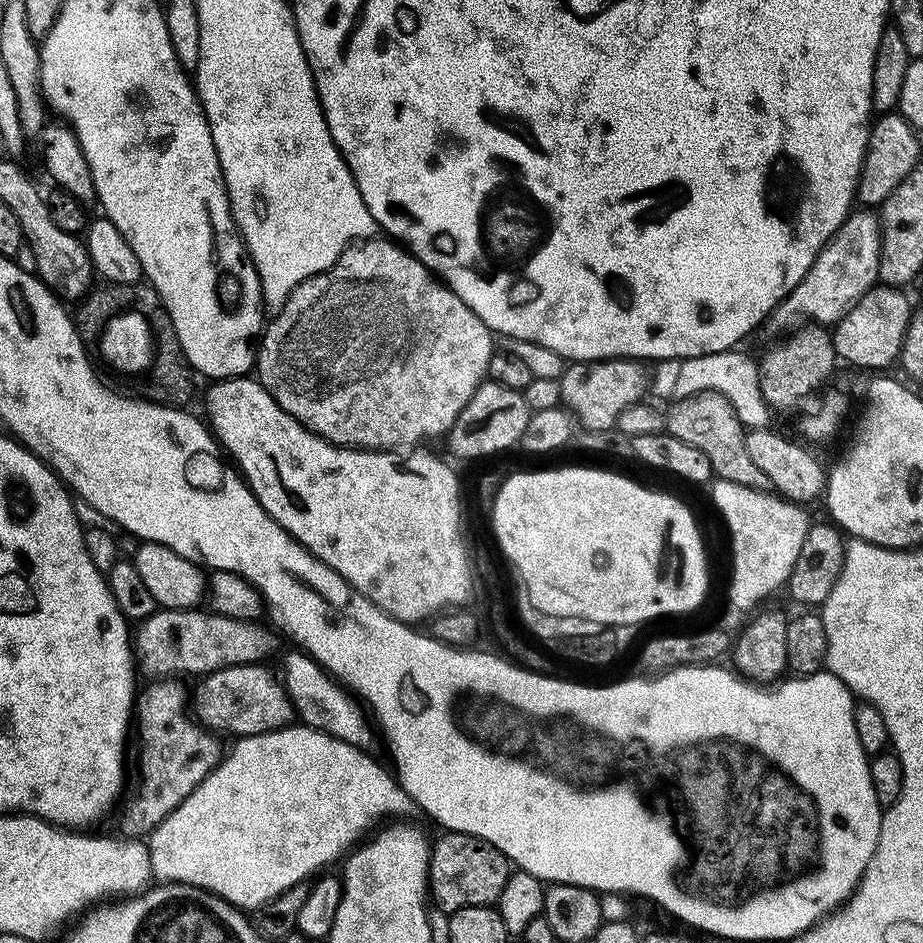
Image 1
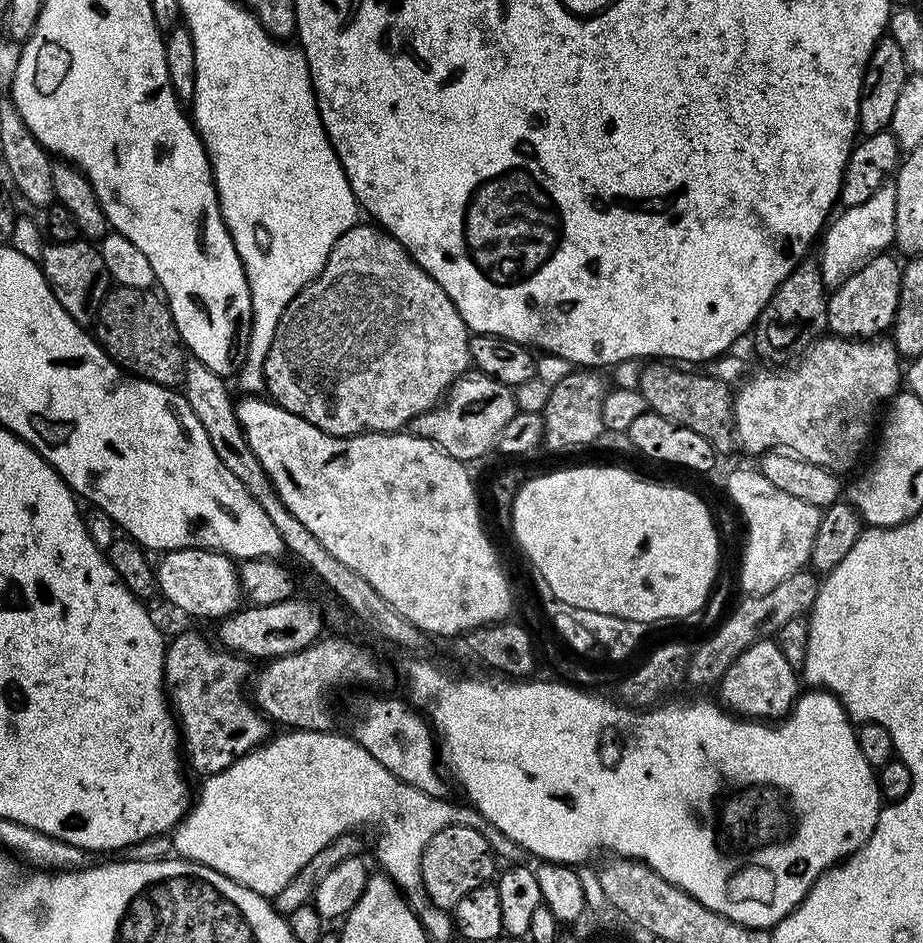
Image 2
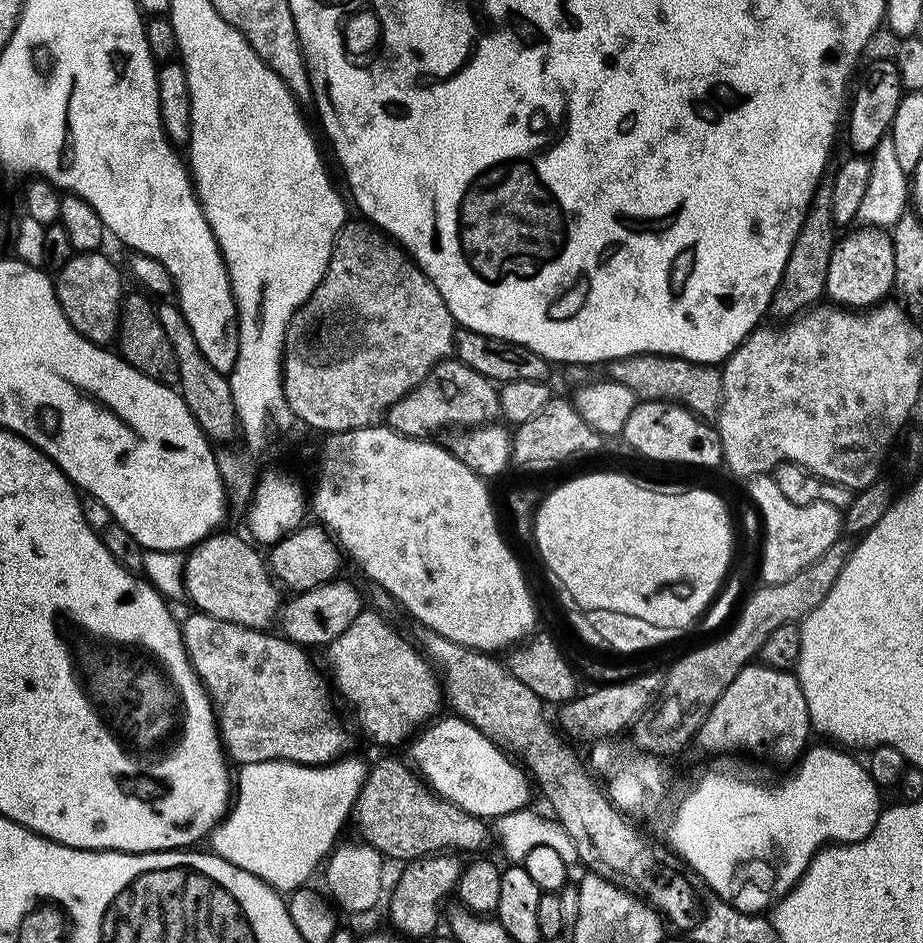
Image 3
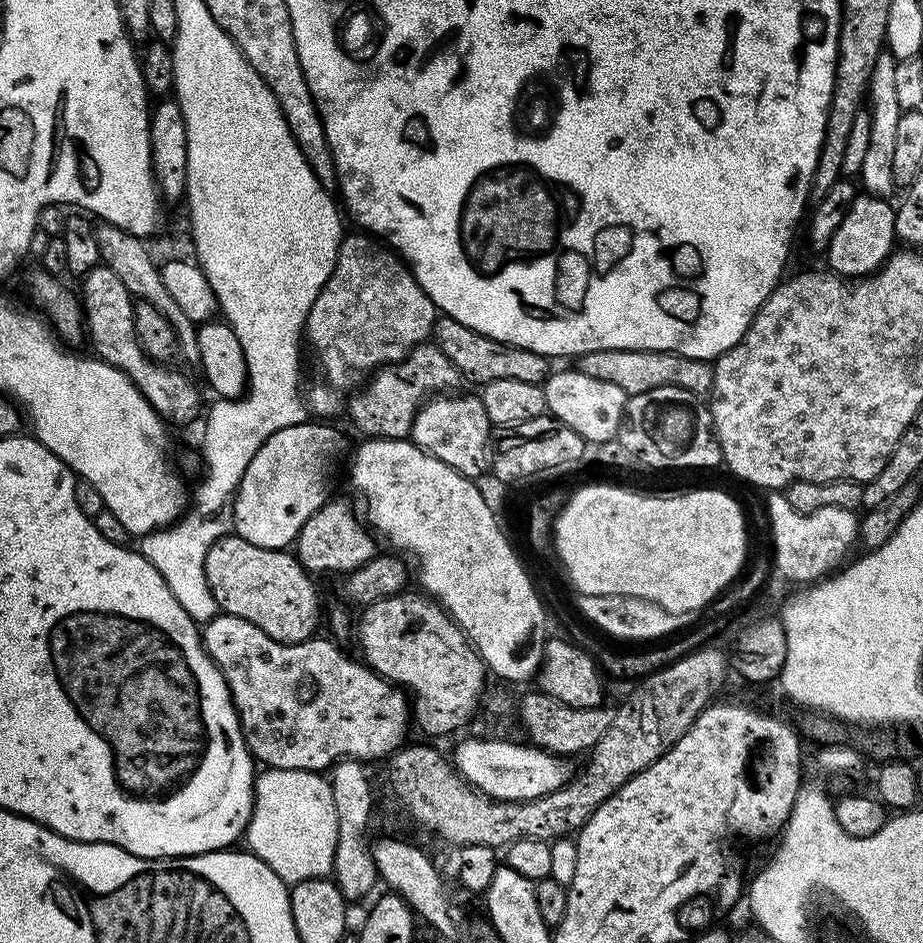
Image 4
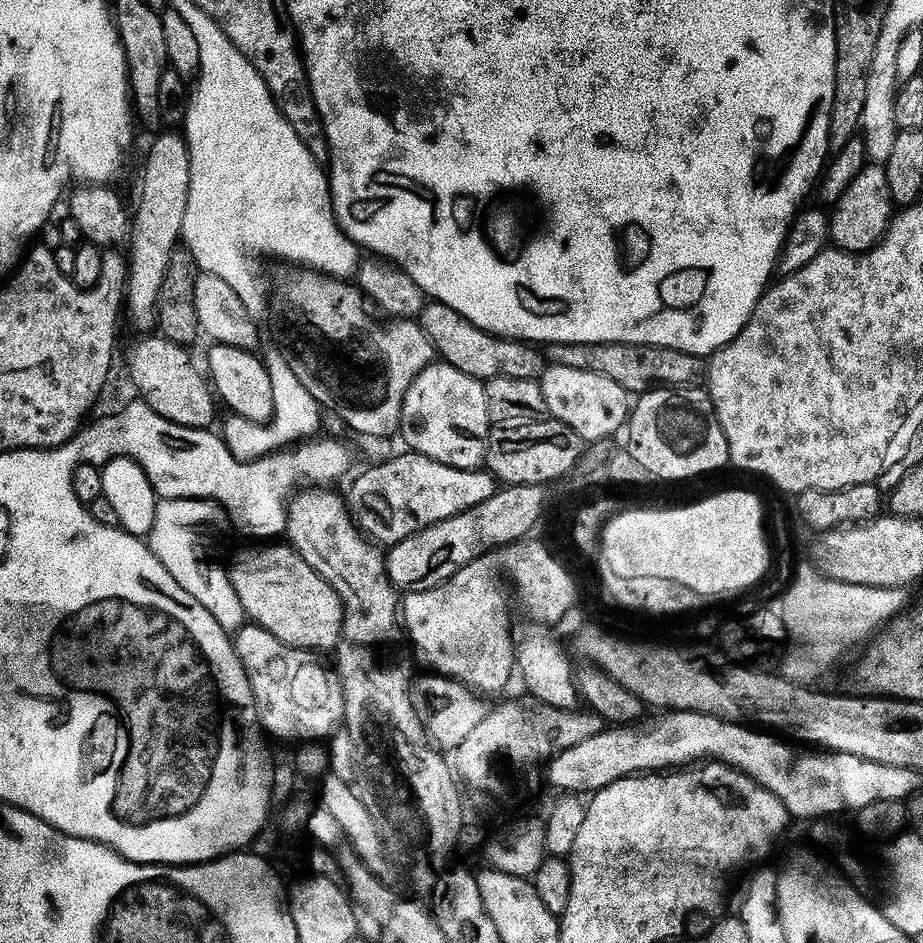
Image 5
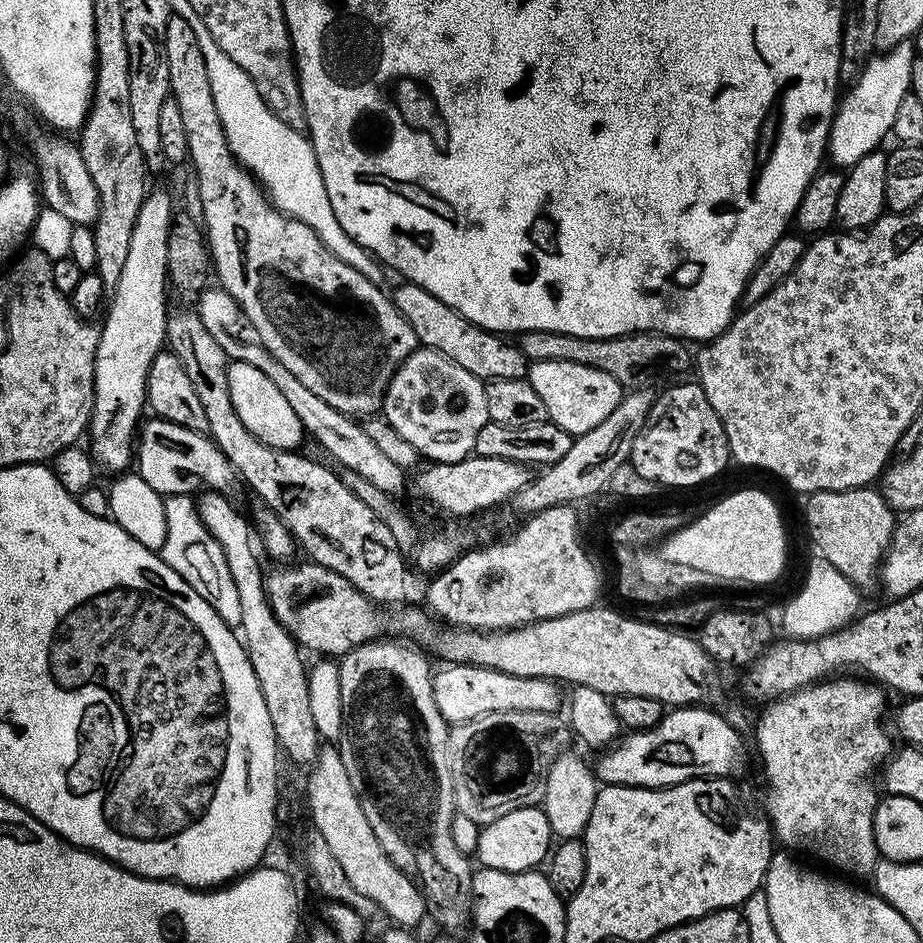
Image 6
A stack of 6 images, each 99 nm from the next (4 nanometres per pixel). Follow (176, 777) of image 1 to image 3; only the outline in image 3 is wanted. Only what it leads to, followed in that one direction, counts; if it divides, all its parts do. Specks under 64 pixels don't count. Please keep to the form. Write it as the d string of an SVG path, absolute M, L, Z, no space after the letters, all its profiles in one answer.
M195 610L189 612L188 617L183 617L180 626L184 649L190 658L192 668L198 674L200 681L204 683L204 688L208 691L208 696L212 700L212 708L216 712L216 726L220 733L220 743L224 745L225 757L233 765L243 766L245 764L253 764L254 762L274 762L275 760L285 760L291 764L330 764L334 760L341 759L347 753L344 751L348 748L348 732L344 729L343 722L336 717L335 710L332 709L332 700L328 697L328 688L330 692L329 681L326 679L323 671L320 673L316 669L315 662L304 653L307 651L301 645L285 640L279 634L271 636L271 631L268 630L247 628L234 622L222 622L222 618L214 618L205 612Z

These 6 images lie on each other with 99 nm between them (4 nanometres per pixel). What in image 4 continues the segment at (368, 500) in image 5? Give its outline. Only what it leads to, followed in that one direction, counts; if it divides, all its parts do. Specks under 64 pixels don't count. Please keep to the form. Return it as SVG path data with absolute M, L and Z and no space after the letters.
M329 499L301 526L300 533L296 536L294 555L300 561L300 565L310 574L317 574L316 572L347 574L370 562L378 554L378 548L372 541L373 533L369 531L361 517L360 520L346 501Z

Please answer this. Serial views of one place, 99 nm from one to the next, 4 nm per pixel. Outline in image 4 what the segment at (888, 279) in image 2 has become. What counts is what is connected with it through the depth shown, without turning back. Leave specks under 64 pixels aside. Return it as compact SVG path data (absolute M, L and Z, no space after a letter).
M858 194L846 210L846 218L838 225L834 238L826 253L827 267L837 276L859 278L870 276L884 265L892 255L896 239L896 208L888 205L889 201L882 196Z

